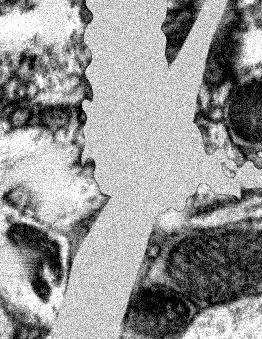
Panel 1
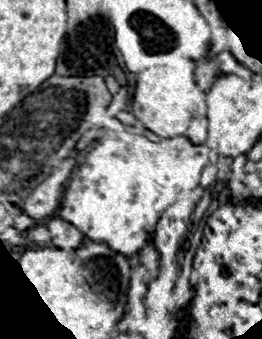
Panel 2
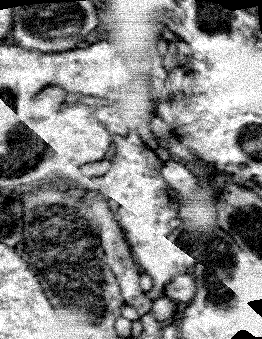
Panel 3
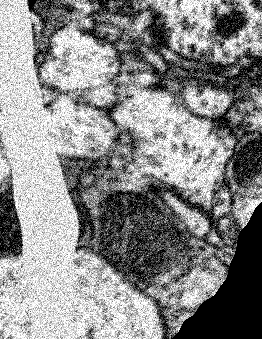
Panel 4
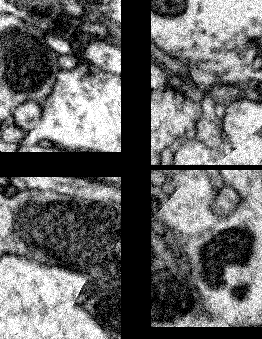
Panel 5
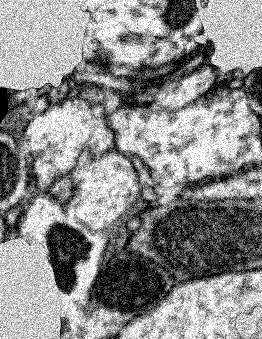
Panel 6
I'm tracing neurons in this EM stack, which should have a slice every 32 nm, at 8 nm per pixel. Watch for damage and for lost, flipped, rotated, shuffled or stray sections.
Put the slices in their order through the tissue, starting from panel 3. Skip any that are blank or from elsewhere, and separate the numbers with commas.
3, 5, 1, 6, 4, 2

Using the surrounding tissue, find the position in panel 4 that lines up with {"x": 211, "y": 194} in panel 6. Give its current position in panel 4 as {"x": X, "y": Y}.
{"x": 168, "y": 200}

